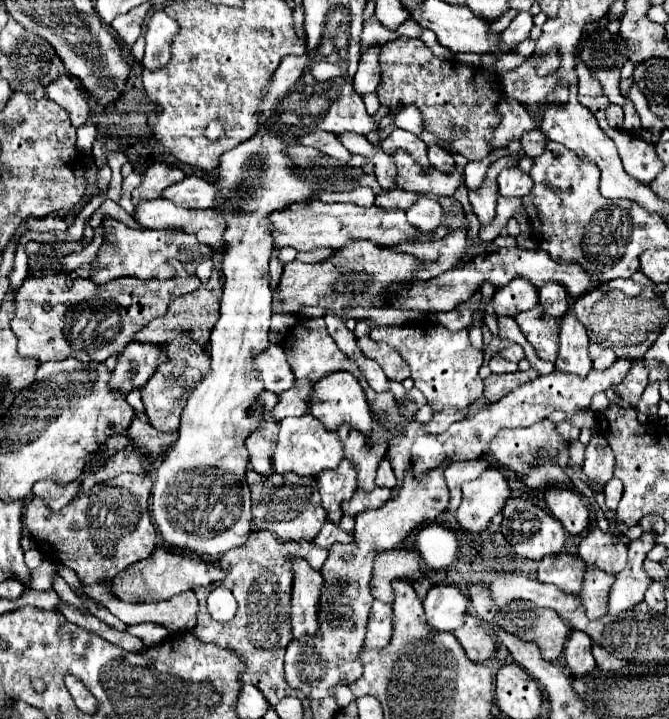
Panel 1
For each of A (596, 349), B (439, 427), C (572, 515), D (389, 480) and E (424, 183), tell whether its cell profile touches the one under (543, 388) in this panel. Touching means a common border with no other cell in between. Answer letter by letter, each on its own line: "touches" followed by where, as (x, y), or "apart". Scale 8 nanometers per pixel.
A: touches (605, 369)
B: touches (442, 432)
C: apart
D: touches (392, 468)
E: apart

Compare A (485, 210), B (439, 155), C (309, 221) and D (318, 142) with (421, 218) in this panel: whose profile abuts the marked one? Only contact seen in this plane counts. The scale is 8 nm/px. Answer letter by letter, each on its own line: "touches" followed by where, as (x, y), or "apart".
A: apart
B: apart
C: touches (409, 222)
D: apart

